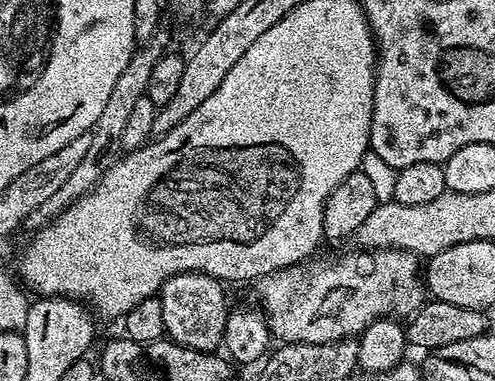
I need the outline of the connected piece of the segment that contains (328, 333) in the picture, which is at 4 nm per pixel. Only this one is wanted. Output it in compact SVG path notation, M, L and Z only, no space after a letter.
M394 247L356 250L345 251L334 259L314 258L304 265L284 267L281 271L261 276L256 284L257 295L261 298L259 306L265 312L270 332L276 338L278 335L281 343L334 343L351 339L360 336L367 325L380 319L414 315L426 302L427 288L419 274L418 256Z

